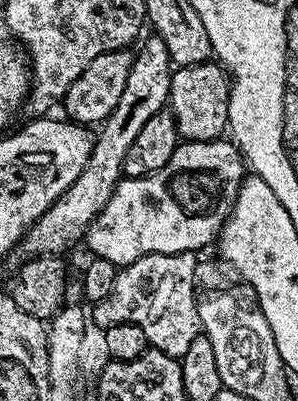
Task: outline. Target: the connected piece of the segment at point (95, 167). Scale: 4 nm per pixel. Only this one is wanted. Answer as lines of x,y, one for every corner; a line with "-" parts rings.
147,36
142,38
144,41
139,54
136,52
132,56
129,79
125,79
125,91
121,91
121,99
117,107
113,107
111,114
102,121
94,134
85,171
77,175
69,191
58,197
53,207
42,213
23,234
23,239
17,246
20,258
61,255
69,245
75,245
78,241
80,244
86,238
88,227
93,223
93,219
97,219
97,215
101,215
105,203
109,203
113,191
123,177
125,155
133,139
137,139
141,127
145,127
147,120
157,115
157,111
161,111
168,104
173,72
171,56
160,37

